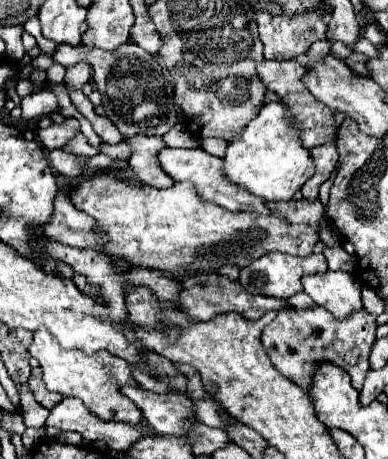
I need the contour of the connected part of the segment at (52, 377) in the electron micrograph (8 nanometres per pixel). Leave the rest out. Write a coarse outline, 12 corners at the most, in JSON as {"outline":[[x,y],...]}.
{"outline":[[45,328],[29,352],[51,392],[79,398],[103,420],[139,424],[121,394],[137,386],[109,352],[63,350]]}

